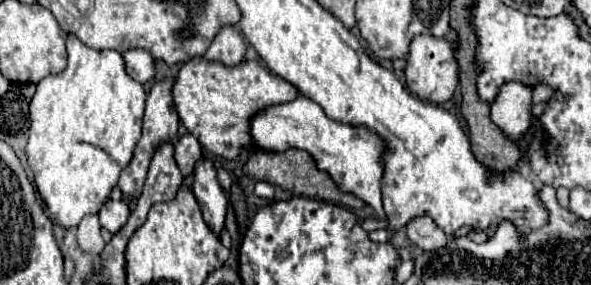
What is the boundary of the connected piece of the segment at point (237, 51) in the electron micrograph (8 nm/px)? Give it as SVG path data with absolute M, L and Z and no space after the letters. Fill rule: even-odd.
M235 28L227 30L229 36L225 40L213 40L205 58L209 58L211 62L221 62L223 66L237 66L243 62L243 52L245 52L243 36Z

